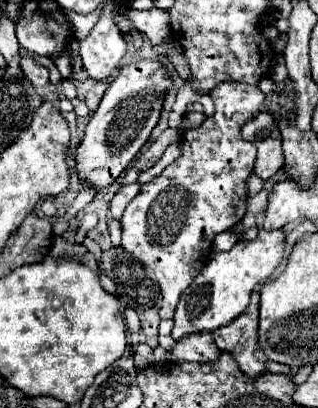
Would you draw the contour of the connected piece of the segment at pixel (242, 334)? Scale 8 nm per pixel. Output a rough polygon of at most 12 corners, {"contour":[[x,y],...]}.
{"contour":[[259,289],[247,311],[213,333],[251,379],[267,371],[259,347]]}

